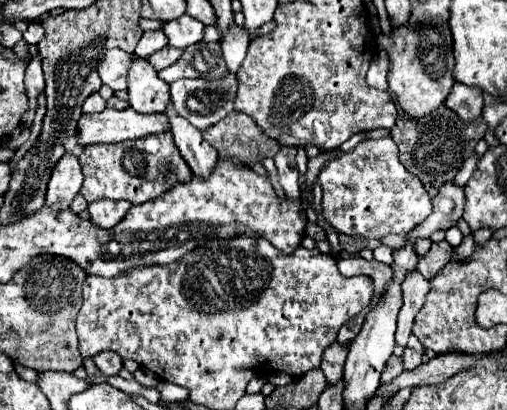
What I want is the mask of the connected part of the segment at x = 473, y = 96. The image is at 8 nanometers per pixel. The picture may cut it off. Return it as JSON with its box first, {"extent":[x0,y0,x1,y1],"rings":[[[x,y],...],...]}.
{"extent":[446,83,484,121],"rings":[[[454,83],[446,105],[456,111],[464,121],[472,121],[478,115],[482,115],[482,107],[484,107],[484,97],[482,91],[478,91],[476,87],[466,87],[462,83]]]}

